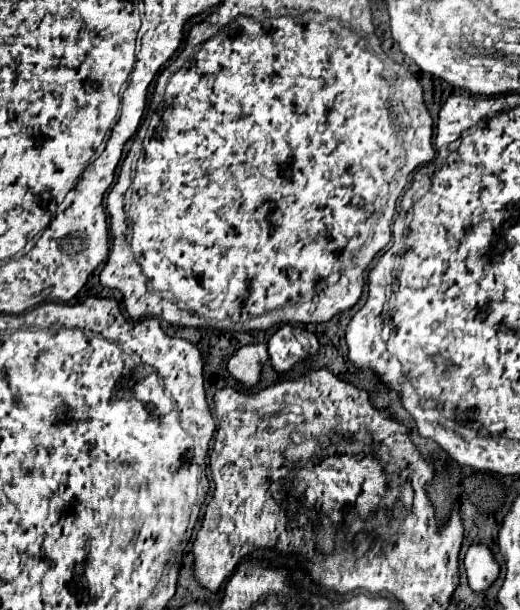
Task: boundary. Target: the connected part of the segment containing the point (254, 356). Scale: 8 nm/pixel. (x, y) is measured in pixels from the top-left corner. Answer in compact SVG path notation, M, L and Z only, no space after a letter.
M245 345L227 363L229 373L245 387L253 389L261 379L261 369L269 361L265 345Z

